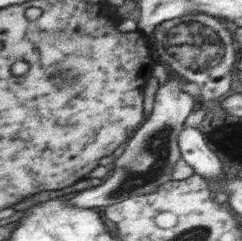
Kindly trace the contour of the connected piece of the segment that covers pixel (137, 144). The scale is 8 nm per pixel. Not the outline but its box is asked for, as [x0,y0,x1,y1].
[69,78,195,209]

